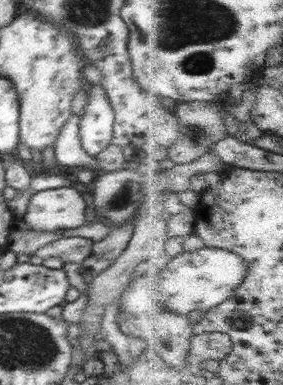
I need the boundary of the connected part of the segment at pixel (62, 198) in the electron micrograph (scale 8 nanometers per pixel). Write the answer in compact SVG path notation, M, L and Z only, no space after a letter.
M75 187L51 188L34 193L29 201L26 215L21 218L32 230L52 232L78 228L88 222L89 209Z

